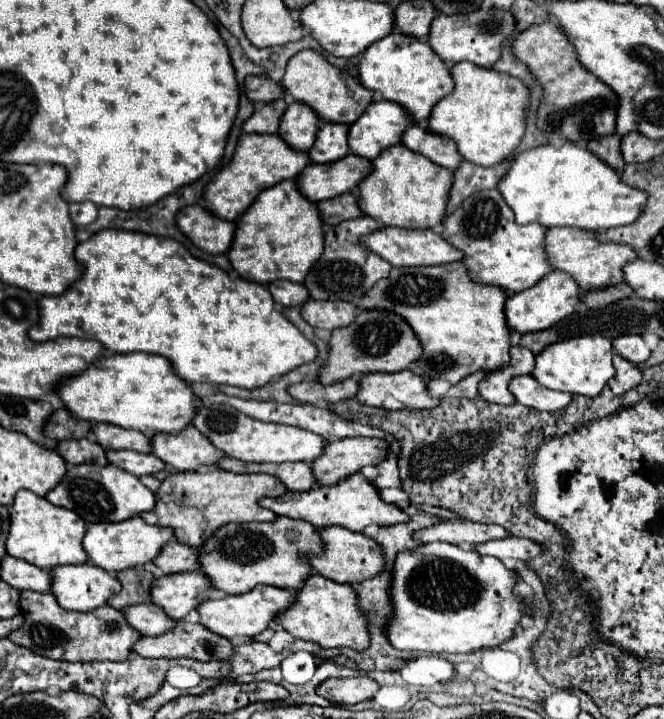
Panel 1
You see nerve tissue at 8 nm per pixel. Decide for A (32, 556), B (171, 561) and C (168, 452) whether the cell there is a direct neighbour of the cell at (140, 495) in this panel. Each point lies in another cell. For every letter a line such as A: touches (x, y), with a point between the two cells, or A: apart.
A: touches (66, 509)
B: apart
C: apart

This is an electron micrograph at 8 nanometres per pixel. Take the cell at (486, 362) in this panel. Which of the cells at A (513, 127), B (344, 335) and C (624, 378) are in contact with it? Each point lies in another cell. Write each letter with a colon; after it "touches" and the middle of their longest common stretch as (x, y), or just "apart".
A: apart
B: touches (403, 322)
C: apart

